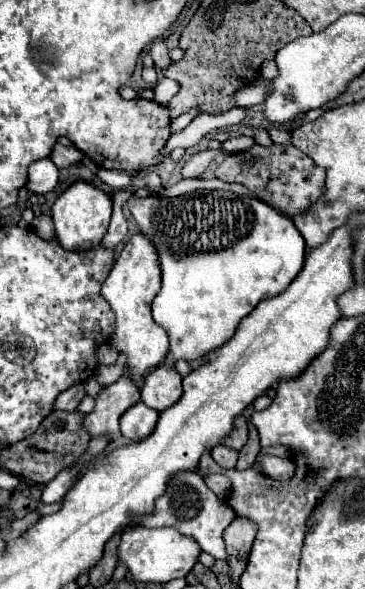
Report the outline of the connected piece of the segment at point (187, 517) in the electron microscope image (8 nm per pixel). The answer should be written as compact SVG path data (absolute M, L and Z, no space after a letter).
M184 470L182 474L174 474L174 478L170 478L170 486L166 488L166 494L162 494L162 498L154 502L154 514L146 514L146 518L134 518L132 524L146 526L146 528L172 526L182 534L192 536L200 544L202 552L208 552L220 560L228 560L222 532L232 520L234 520L234 510L224 508L218 502L214 492L204 484L204 478L198 472Z

